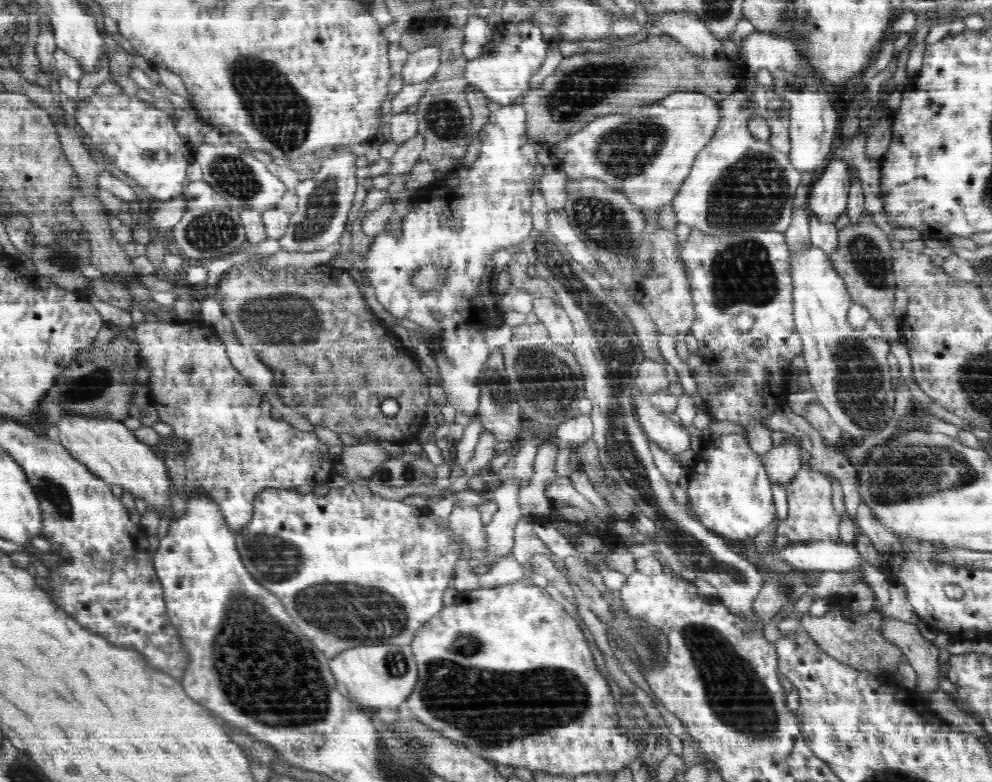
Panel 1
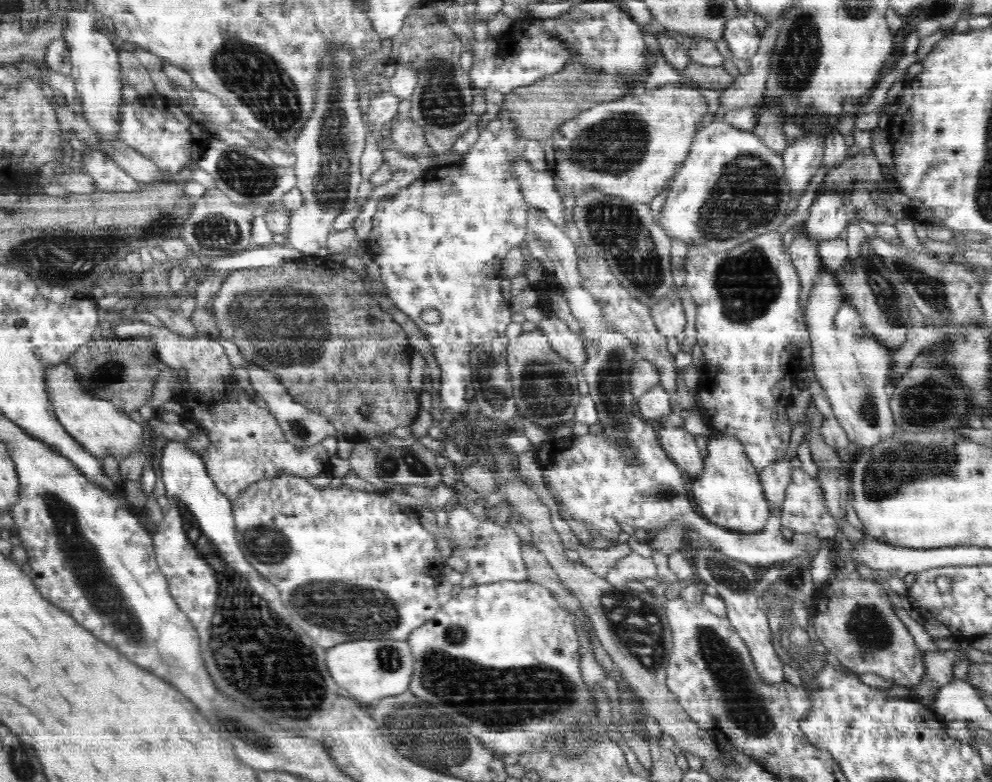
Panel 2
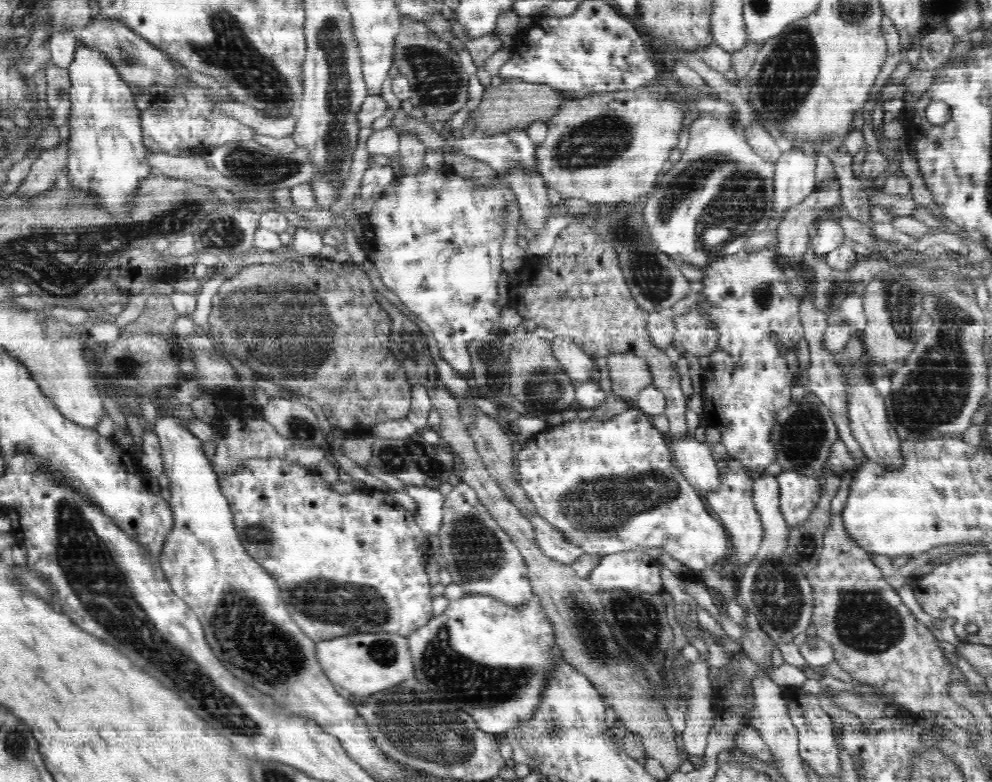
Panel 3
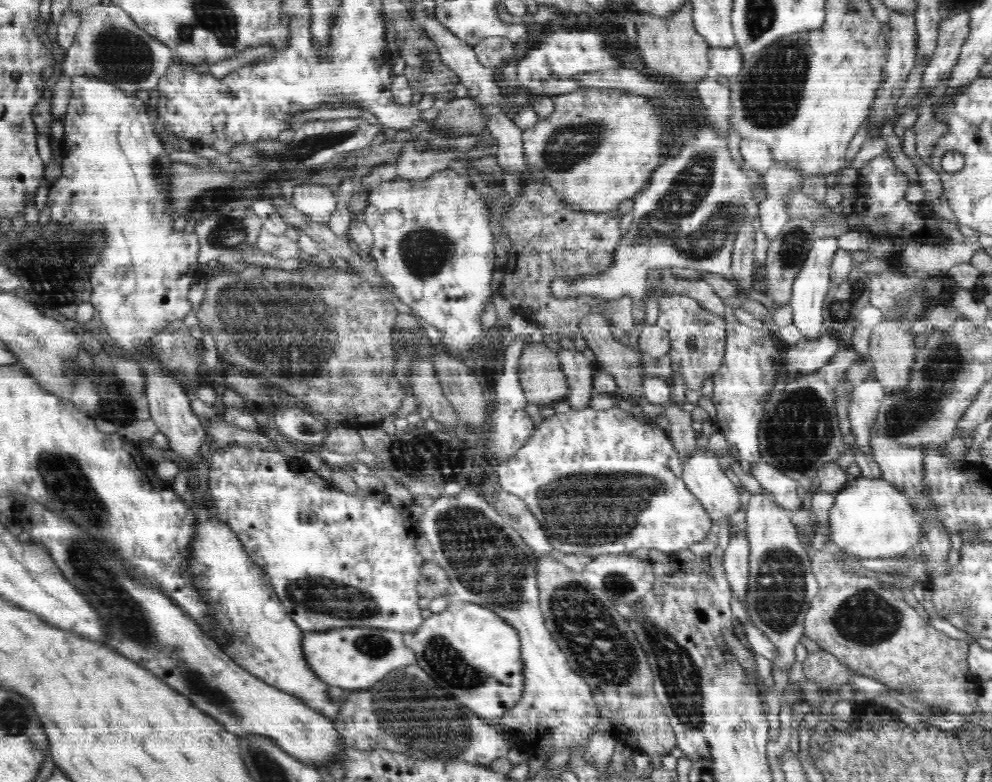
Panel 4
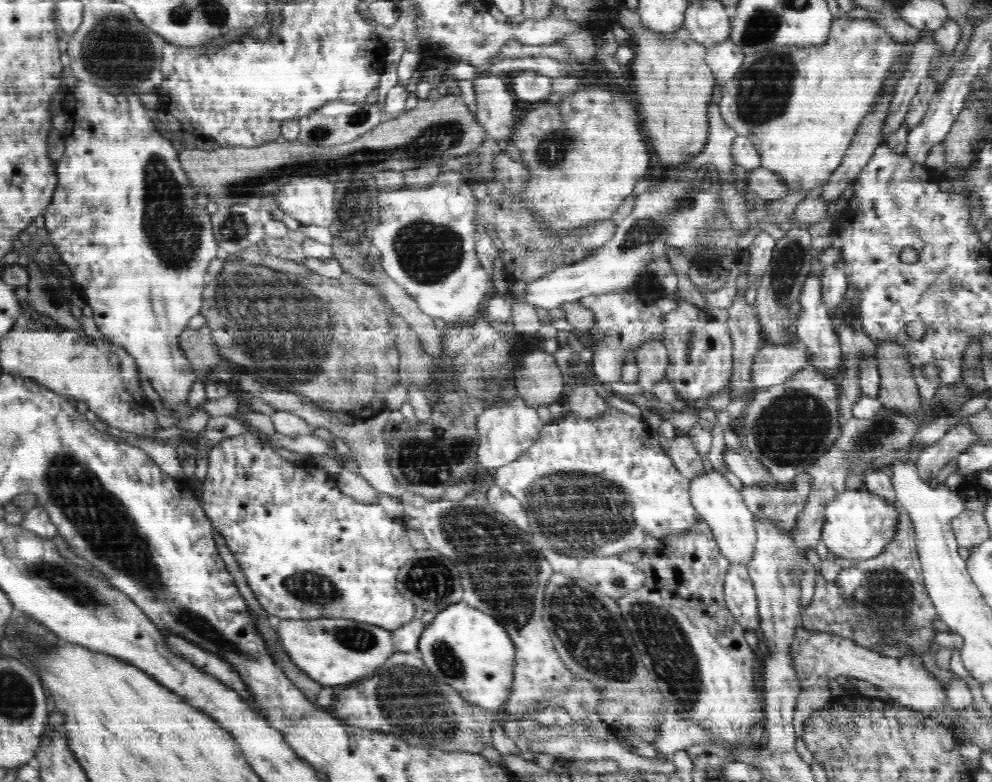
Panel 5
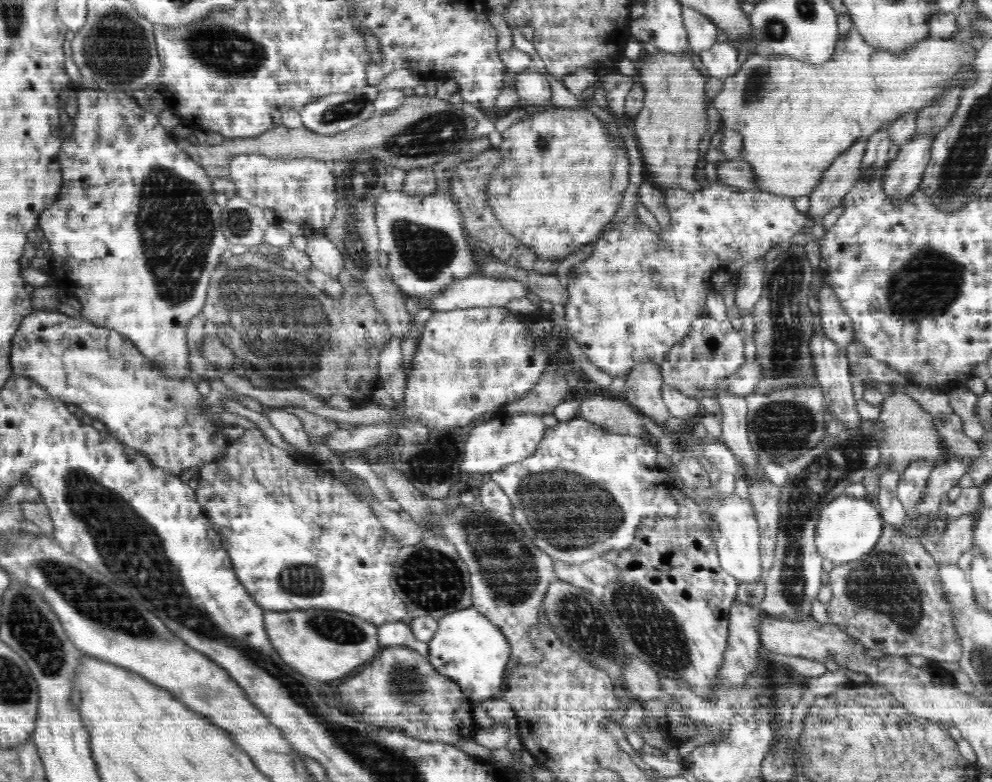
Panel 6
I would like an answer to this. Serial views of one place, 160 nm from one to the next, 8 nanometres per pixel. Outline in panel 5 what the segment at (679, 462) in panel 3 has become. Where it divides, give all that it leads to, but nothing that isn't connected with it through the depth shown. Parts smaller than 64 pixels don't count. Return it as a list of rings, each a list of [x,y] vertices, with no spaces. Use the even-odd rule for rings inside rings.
[[[718,471],[705,472],[699,477],[692,478],[689,485],[691,504],[698,512],[699,517],[710,526],[714,533],[716,543],[721,554],[730,565],[750,565],[752,554],[755,553],[757,540],[756,518],[743,502],[741,491],[736,490],[732,484]]]

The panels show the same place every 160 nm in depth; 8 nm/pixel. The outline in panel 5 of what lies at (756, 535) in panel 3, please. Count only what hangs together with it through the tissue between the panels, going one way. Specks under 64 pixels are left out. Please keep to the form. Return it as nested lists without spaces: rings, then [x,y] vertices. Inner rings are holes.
[[[729,565],[723,585],[726,604],[737,625],[745,631],[759,633],[757,596],[747,566]]]

